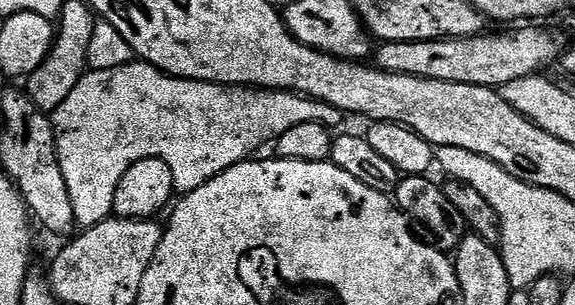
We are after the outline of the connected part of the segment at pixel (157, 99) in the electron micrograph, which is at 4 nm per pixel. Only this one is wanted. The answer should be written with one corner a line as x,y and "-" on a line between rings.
101,20
95,21
91,43
88,44
86,56
90,71
83,74
82,79
79,80
79,83
76,84
72,92
69,93
68,98
64,100
58,110
55,110
52,114
54,141
58,143
58,163
64,172
64,180
68,184
68,196
72,196
74,221
82,228
100,224
103,220
114,214
116,188
120,184
124,172
128,172
128,168
132,168
132,164
136,164
140,160
148,160
149,158
164,160
164,164
168,164
172,168
175,191
181,192
182,194
190,194
196,188
200,188
200,184
208,184
208,180
220,176
220,172
224,172
228,168
232,168
241,162
253,159
255,155
257,155
254,153
256,153
265,142
267,142
267,144
277,142
280,136
284,136
284,132
290,131
291,128
296,128
296,124
320,122
324,126
337,128
337,126
342,126
345,122
348,122
348,116
340,108
332,108
328,104
316,101
314,98
307,98
289,90
261,90
258,88
234,88
229,90
225,86
219,86
216,82
193,82
187,78
173,78
171,74
163,74
161,70
157,70
154,66
147,66
145,64
122,66
125,62
135,61
135,58
134,49
128,44
128,40
124,40
124,36
120,36
120,32
116,32
116,28
112,28
112,24

